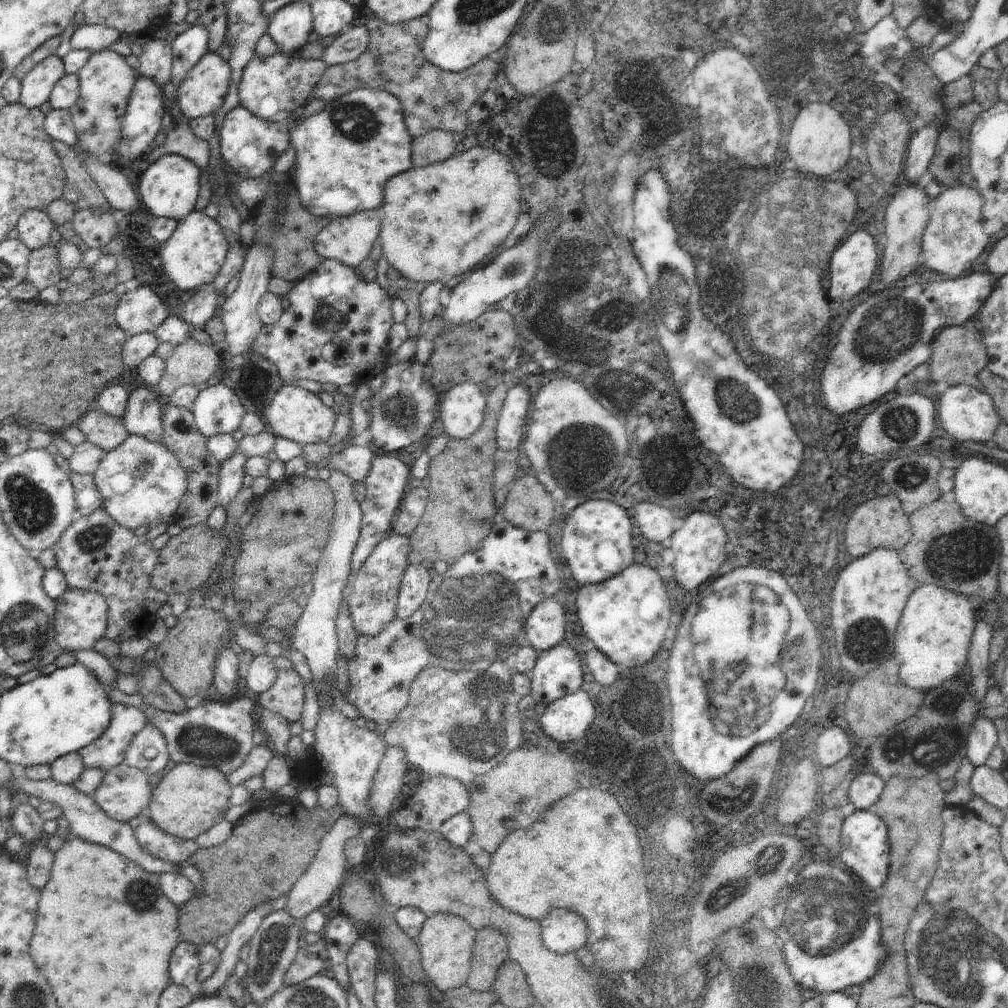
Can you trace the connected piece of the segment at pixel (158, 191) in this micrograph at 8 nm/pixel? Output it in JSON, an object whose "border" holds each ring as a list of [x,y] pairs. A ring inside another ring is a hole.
{"border":[[[164,154],[156,162],[145,166],[142,172],[140,198],[144,206],[156,217],[183,221],[192,211],[200,190],[200,172],[194,162],[180,155]]]}

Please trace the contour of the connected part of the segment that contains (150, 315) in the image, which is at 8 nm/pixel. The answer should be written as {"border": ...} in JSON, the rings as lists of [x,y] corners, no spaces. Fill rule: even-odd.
{"border":[[[139,285],[137,289],[126,291],[114,307],[117,325],[134,335],[154,332],[170,315],[164,303],[148,286]]]}

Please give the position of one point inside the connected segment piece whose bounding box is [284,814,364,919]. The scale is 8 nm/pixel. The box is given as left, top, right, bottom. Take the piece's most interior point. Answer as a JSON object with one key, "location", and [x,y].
{"location":[320,882]}

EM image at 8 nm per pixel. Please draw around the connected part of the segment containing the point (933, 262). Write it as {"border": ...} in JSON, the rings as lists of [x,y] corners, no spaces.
{"border":[[[963,184],[942,191],[928,203],[927,209],[931,215],[922,237],[922,268],[946,274],[951,279],[971,272],[974,260],[986,250],[990,242],[990,237],[982,227],[985,222],[981,213],[983,204],[983,196],[976,189]]]}

